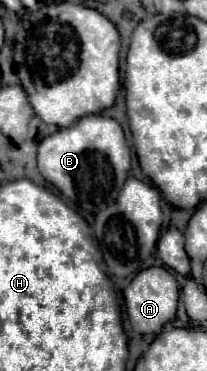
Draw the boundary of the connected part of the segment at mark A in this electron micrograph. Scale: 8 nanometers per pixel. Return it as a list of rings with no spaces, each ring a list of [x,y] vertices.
[[[151,266],[147,270],[141,270],[131,284],[125,288],[125,306],[127,316],[135,332],[139,334],[157,334],[161,328],[175,318],[177,312],[177,300],[179,300],[180,286],[177,280],[163,268],[163,266]]]

